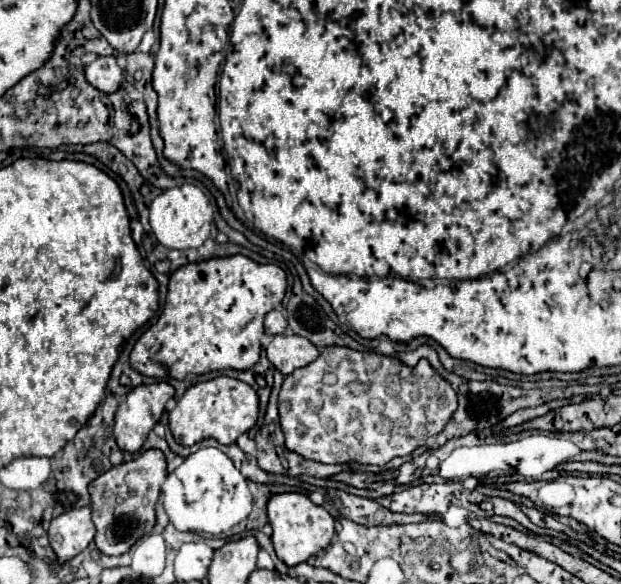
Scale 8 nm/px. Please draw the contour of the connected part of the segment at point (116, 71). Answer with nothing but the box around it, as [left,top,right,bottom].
[86,57,124,93]

